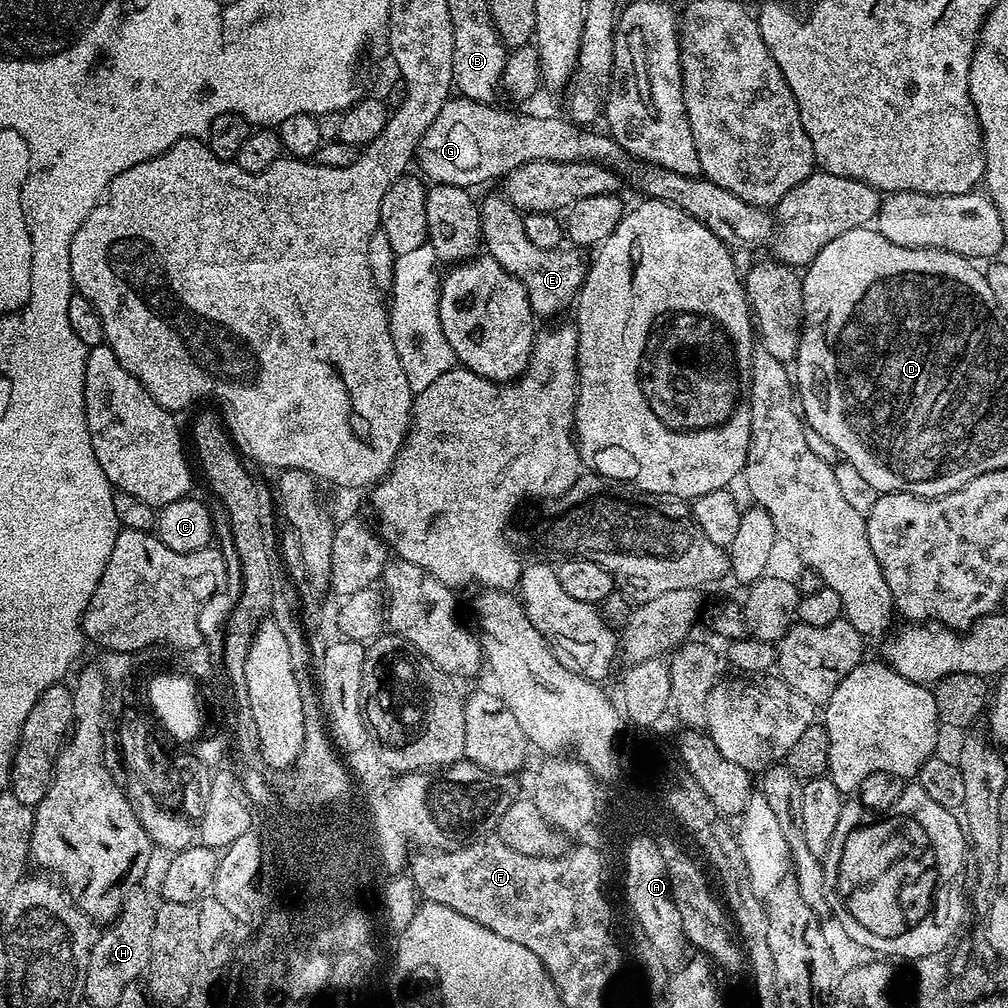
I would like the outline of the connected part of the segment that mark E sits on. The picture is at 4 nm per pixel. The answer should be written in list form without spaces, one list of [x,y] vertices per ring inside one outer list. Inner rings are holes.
[[[503,194],[488,196],[485,200],[481,199],[479,205],[480,234],[487,255],[491,256],[494,262],[498,262],[498,266],[505,268],[514,278],[518,278],[518,282],[522,282],[532,311],[536,313],[537,317],[556,316],[559,312],[566,311],[567,308],[569,311],[573,307],[576,297],[580,295],[581,286],[584,285],[586,260],[579,256],[578,253],[580,252],[576,250],[570,250],[574,252],[564,252],[565,250],[560,248],[542,250],[542,246],[534,246],[534,242],[530,242],[530,238],[526,238],[524,216],[510,203],[508,197]]]

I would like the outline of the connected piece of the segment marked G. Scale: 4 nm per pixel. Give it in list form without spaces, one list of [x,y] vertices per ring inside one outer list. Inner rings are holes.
[[[449,98],[442,110],[438,110],[434,122],[430,122],[430,128],[420,137],[415,155],[418,164],[420,160],[419,171],[432,184],[449,184],[472,190],[475,184],[499,181],[531,160],[594,162],[623,174],[626,180],[628,175],[629,182],[641,192],[641,197],[661,200],[690,214],[690,218],[702,222],[706,230],[729,246],[745,244],[748,248],[756,248],[759,244],[767,245],[773,239],[774,220],[765,209],[747,204],[742,198],[730,194],[730,190],[714,186],[714,182],[674,174],[674,170],[659,168],[656,164],[645,164],[619,148],[615,140],[603,131],[592,132],[596,130],[577,126],[563,115],[523,116],[520,112],[507,112],[496,107],[495,103]]]

